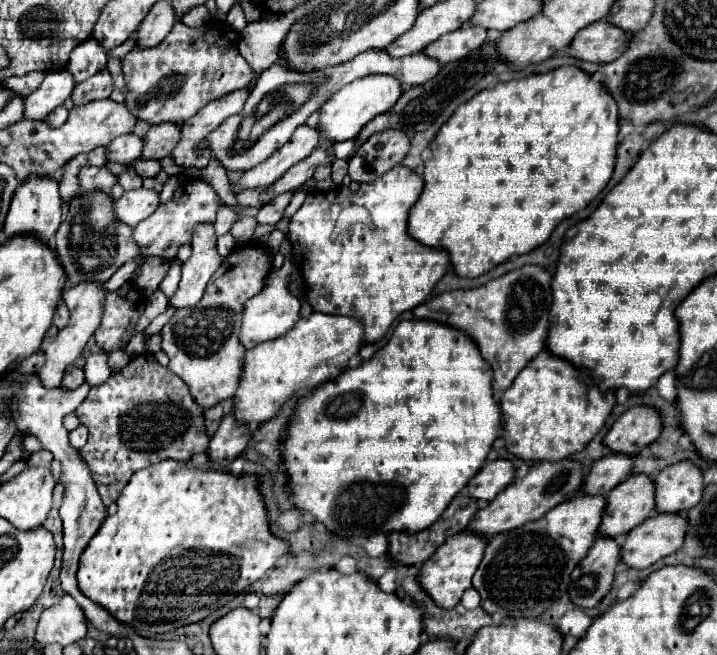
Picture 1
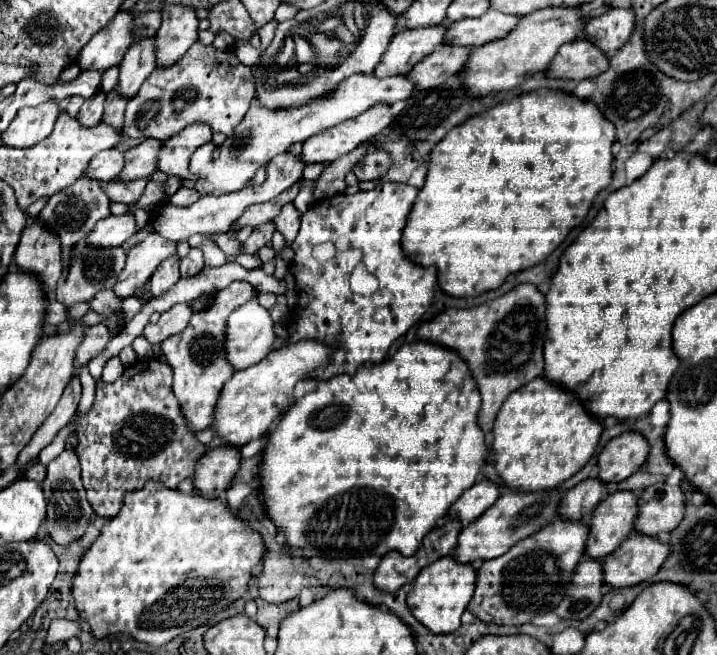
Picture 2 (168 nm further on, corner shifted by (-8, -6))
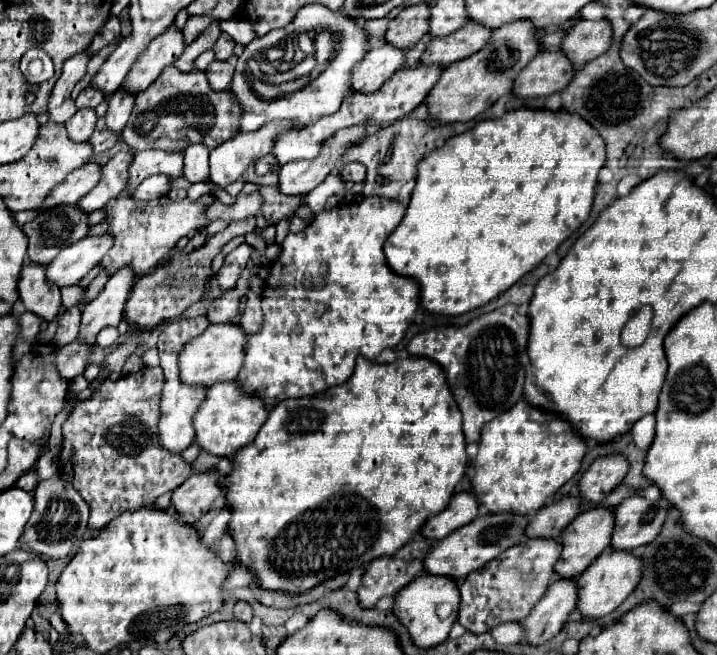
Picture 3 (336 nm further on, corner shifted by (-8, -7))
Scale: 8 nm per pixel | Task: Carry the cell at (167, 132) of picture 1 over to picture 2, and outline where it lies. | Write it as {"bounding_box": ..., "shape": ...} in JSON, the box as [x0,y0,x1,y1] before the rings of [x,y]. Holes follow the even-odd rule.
{"bounding_box":[116,139,162,181],"shape":[[[144,139],[140,145],[124,153],[124,169],[118,173],[116,181],[134,181],[150,177],[156,171],[156,153],[160,151],[162,141]]]}

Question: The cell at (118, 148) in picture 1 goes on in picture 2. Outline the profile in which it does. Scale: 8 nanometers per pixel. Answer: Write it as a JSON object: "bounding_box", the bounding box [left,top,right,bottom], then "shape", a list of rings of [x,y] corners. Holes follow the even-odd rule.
{"bounding_box":[82,149,124,181],"shape":[[[108,149],[92,157],[82,175],[92,181],[112,181],[122,167],[124,167],[124,151]]]}

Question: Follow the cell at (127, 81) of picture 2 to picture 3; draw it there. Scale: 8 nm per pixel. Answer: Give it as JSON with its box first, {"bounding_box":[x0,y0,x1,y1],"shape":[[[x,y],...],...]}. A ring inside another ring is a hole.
{"bounding_box":[106,88,134,132],"shape":[[[120,88],[116,90],[116,94],[110,96],[110,104],[108,104],[108,112],[106,112],[106,126],[114,132],[120,132],[124,128],[124,124],[128,122],[128,116],[132,112],[134,106],[134,94]]]}

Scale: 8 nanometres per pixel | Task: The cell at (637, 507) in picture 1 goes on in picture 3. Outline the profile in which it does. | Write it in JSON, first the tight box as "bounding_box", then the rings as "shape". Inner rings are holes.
{"bounding_box":[556,506,614,578],"shape":[[[596,506],[590,508],[582,514],[578,514],[572,524],[564,530],[562,534],[562,556],[556,562],[556,574],[562,578],[576,578],[580,576],[592,562],[596,556],[600,556],[604,550],[610,548],[612,544],[612,514],[614,508],[604,508],[604,506]]]}

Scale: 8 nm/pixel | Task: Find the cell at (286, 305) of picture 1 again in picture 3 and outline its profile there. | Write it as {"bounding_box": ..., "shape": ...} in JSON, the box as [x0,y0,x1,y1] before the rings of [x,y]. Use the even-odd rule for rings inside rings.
{"bounding_box":[180,322,248,386],"shape":[[[222,322],[212,324],[204,334],[190,340],[180,354],[180,378],[186,384],[202,384],[212,386],[224,380],[236,380],[240,374],[240,366],[244,364],[244,346],[248,332],[238,322]]]}

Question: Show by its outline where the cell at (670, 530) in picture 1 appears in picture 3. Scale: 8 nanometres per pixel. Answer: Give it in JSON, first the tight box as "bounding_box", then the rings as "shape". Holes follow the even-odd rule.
{"bounding_box":[578,550,640,618],"shape":[[[606,550],[578,576],[578,610],[584,618],[602,618],[616,610],[626,600],[626,596],[638,586],[638,582],[640,558],[634,558],[630,550]]]}

